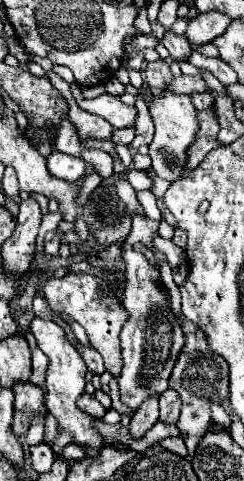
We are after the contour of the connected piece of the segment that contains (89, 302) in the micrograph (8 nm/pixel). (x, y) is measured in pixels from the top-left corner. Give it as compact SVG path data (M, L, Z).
M107 271L105 277L97 277L91 273L69 273L63 279L55 279L49 277L43 281L43 295L49 303L49 307L55 313L67 313L73 321L77 321L87 337L93 349L97 349L101 353L101 357L105 359L105 367L109 373L113 373L115 377L119 377L121 373L121 345L119 345L119 333L123 323L127 321L127 311L123 309L123 305L113 297L109 283L117 283L115 275L111 271Z

